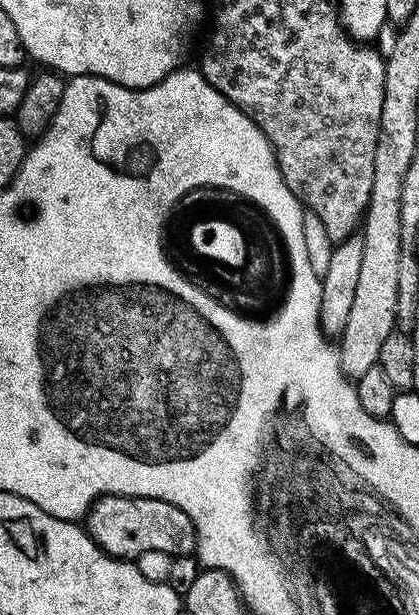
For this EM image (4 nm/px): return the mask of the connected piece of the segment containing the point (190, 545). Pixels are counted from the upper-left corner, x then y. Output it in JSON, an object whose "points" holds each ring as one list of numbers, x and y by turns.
{"points":[[101,496,90,506,83,527,101,551,119,560,136,561,147,550,163,550,167,555,191,556,197,551,197,531,175,506,159,498,146,496]]}

